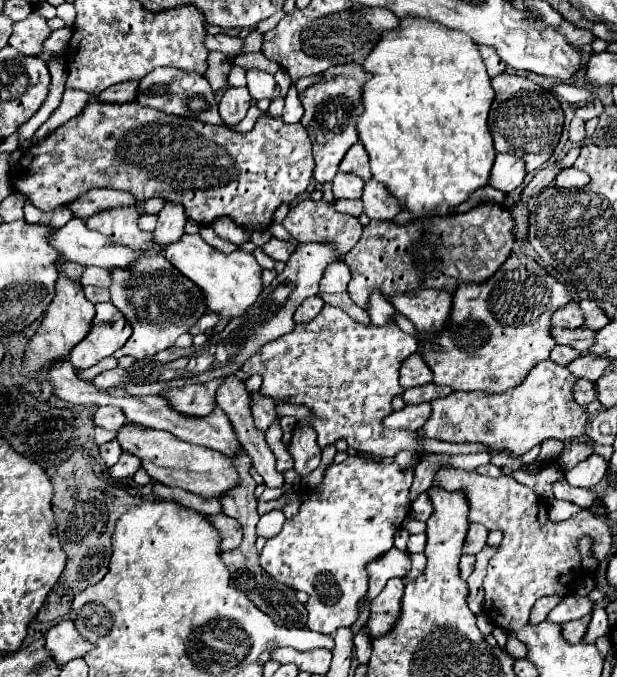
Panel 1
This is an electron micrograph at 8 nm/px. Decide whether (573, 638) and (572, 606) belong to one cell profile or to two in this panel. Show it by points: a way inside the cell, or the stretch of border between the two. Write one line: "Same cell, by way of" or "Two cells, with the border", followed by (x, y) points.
Two cells, with the border (562, 625), (566, 622), (571, 622), (572, 620), (579, 620), (584, 616), (591, 615)

